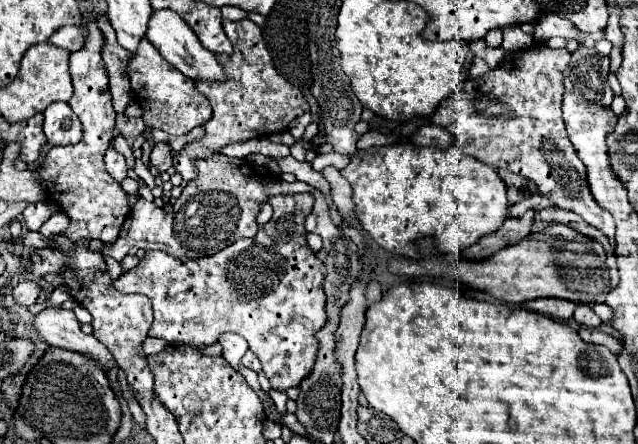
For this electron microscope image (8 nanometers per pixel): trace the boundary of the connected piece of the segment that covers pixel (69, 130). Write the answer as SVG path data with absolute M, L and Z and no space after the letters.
M51 103L43 117L43 133L49 145L73 145L81 139L81 123L67 103Z

